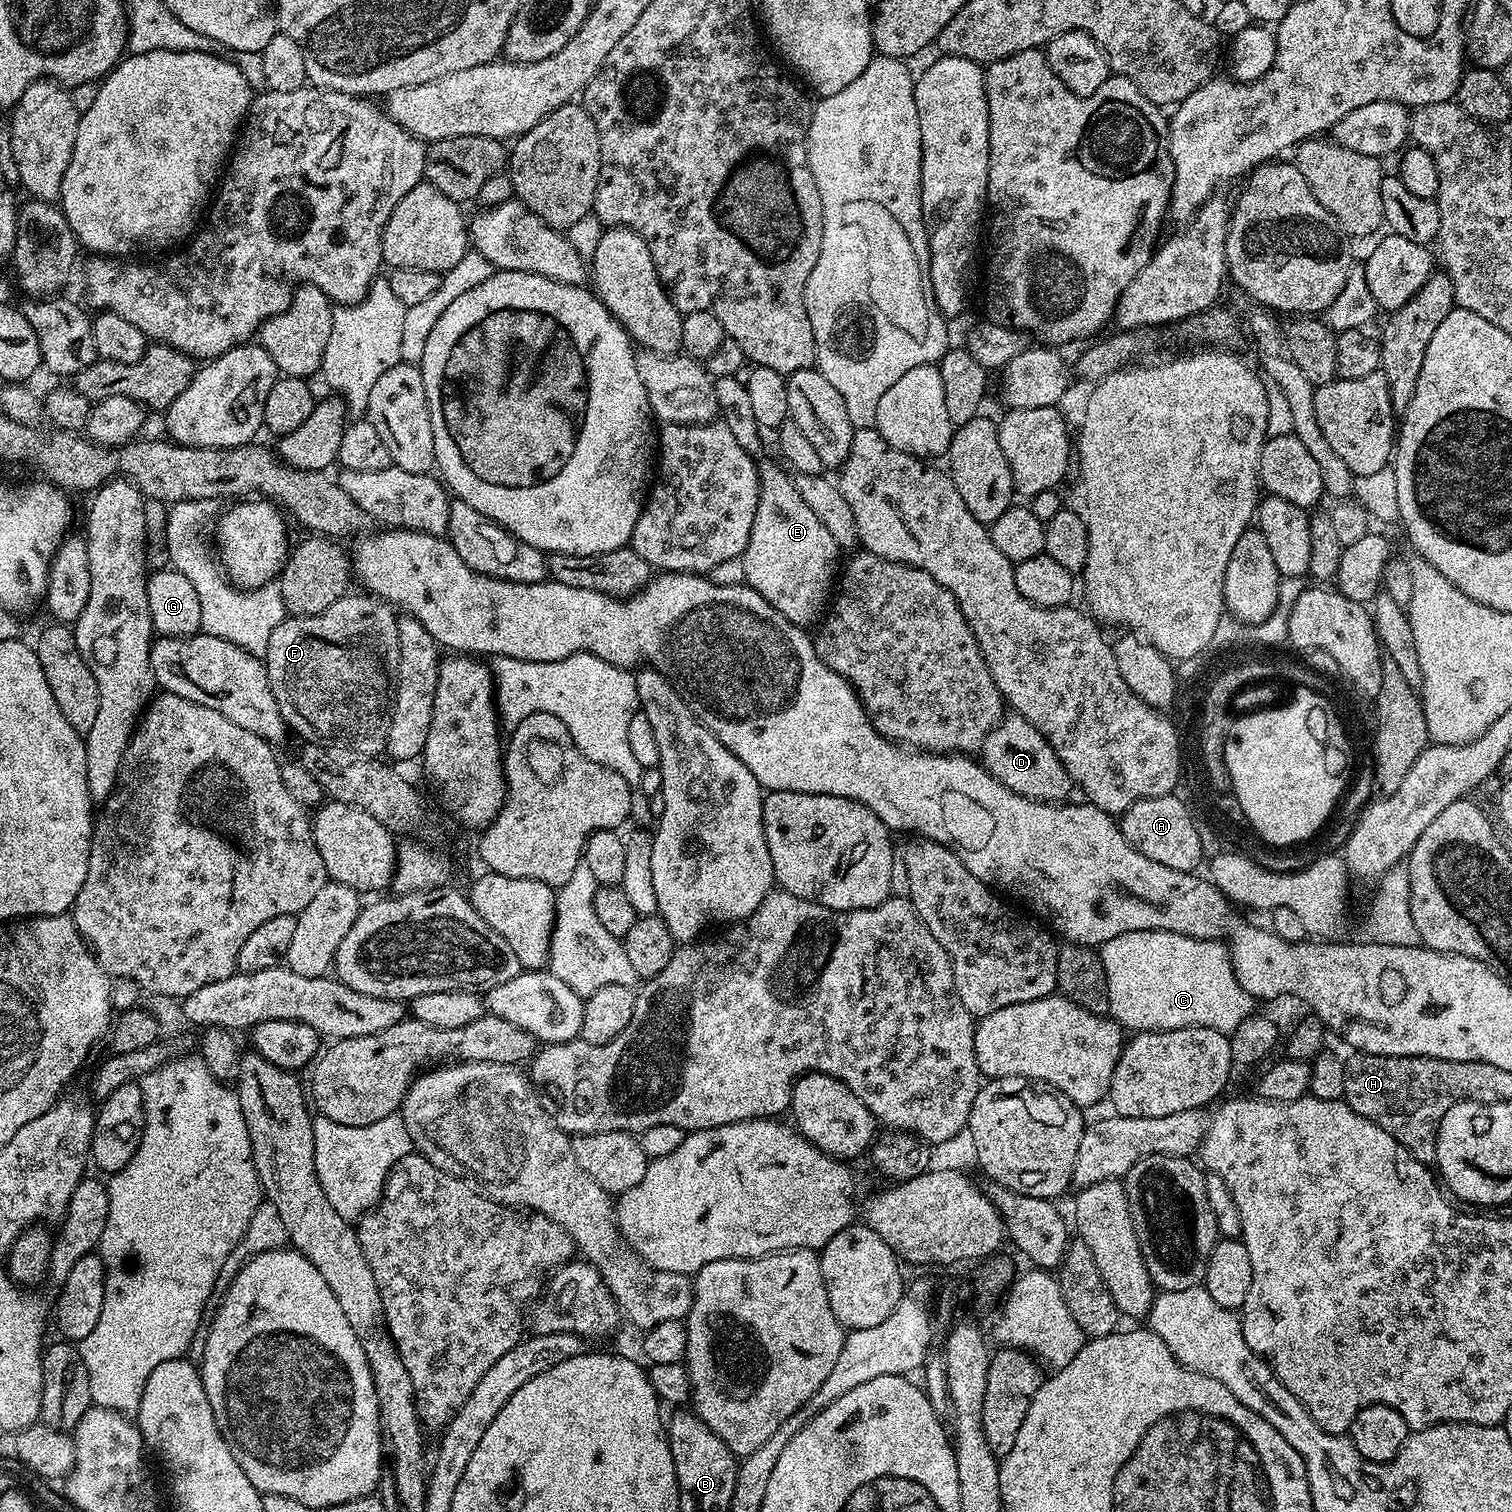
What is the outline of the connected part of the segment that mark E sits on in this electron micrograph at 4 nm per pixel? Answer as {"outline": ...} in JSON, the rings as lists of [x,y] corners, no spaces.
{"outline":[[[761,459],[758,467],[758,510],[754,510],[750,542],[742,557],[746,566],[745,581],[758,590],[774,610],[790,618],[790,622],[801,626],[815,625],[829,607],[838,576],[836,559],[842,556],[841,549],[837,548],[830,530],[822,526],[814,510],[806,506],[791,475],[788,477],[772,460]]]}

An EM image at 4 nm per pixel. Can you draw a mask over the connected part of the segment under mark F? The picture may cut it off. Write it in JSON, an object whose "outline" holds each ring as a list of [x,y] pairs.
{"outline":[[[345,594],[338,602],[334,602],[334,606],[326,606],[326,610],[322,610],[322,614],[288,616],[278,627],[273,628],[268,649],[262,659],[268,670],[268,681],[272,687],[274,698],[278,702],[278,710],[284,715],[284,723],[293,733],[297,732],[301,736],[301,741],[310,744],[327,744],[362,756],[375,757],[385,751],[387,742],[389,708],[392,706],[393,681],[396,675],[396,663],[399,660],[398,616],[389,605],[382,600],[377,600],[371,594],[352,595]]]}

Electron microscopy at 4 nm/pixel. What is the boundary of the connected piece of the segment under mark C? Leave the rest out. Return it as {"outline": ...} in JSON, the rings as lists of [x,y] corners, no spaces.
{"outline":[[[1127,932],[1126,934],[1118,934],[1118,938],[1110,938],[1106,943],[1099,945],[1098,951],[1102,958],[1102,966],[1106,970],[1108,1012],[1111,1019],[1115,1020],[1125,1030],[1137,1033],[1165,1032],[1166,1030],[1178,1030],[1179,1028],[1216,1028],[1222,1033],[1231,1034],[1246,1017],[1253,1015],[1254,997],[1246,990],[1242,990],[1242,986],[1232,969],[1232,959],[1228,956],[1227,947],[1221,941],[1195,940],[1189,936],[1174,934],[1173,932]]]}

